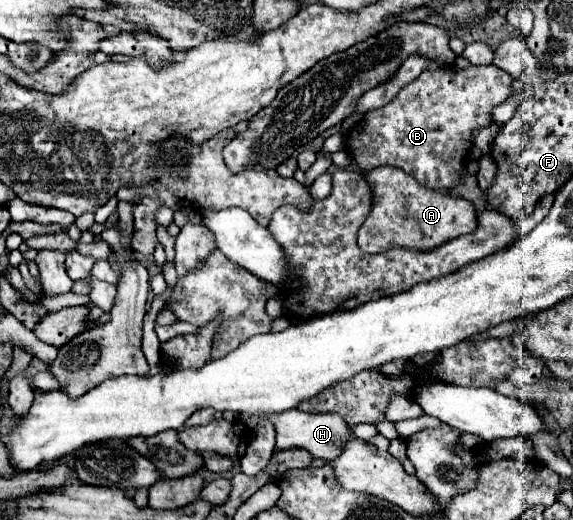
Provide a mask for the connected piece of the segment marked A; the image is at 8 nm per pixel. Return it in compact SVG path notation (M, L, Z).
M373 168L365 174L371 188L373 202L371 212L359 228L357 244L363 252L375 254L391 246L405 246L411 250L431 250L441 246L449 238L457 238L475 230L475 208L463 198L441 194L437 190L421 186L413 176L399 168Z

